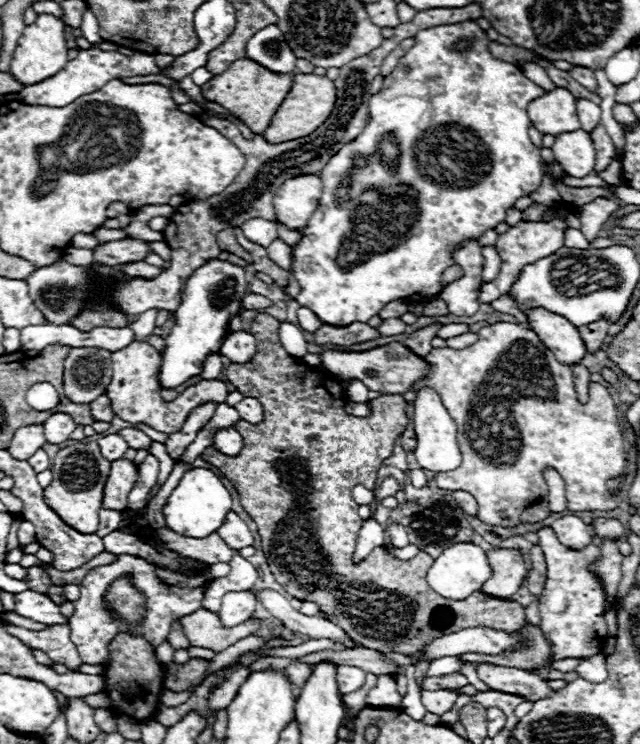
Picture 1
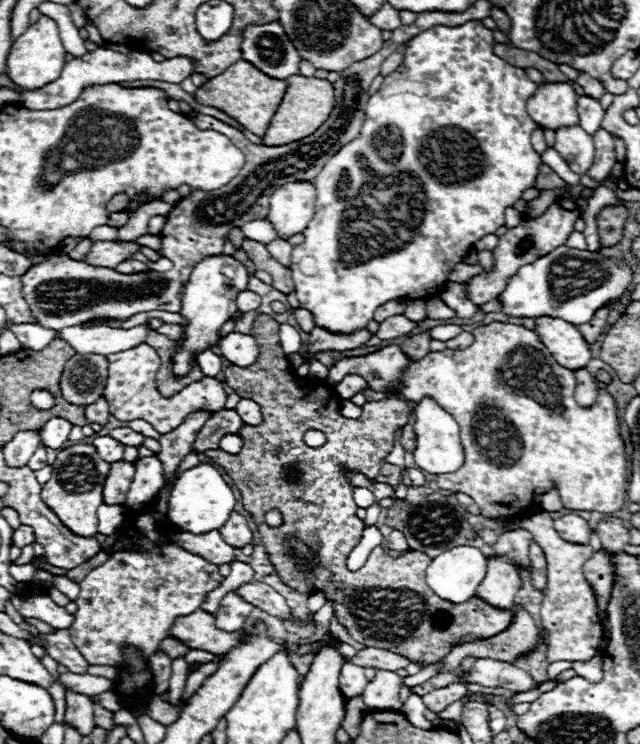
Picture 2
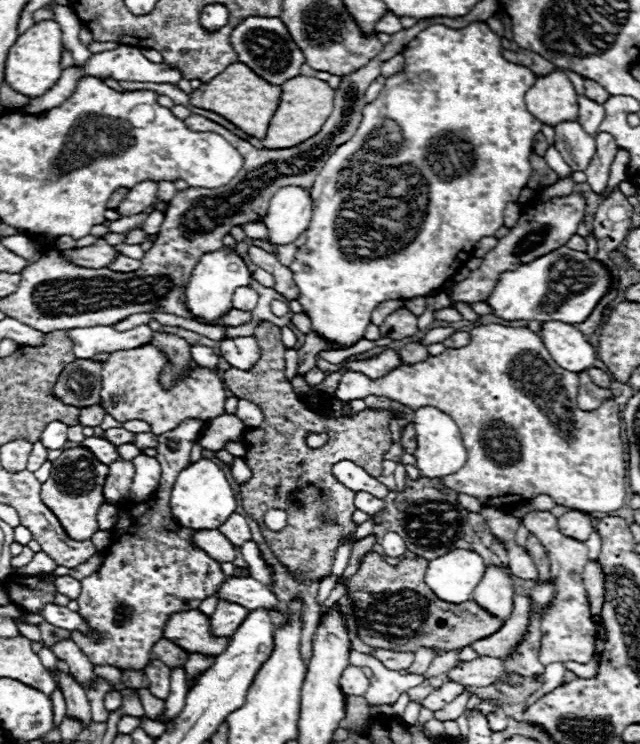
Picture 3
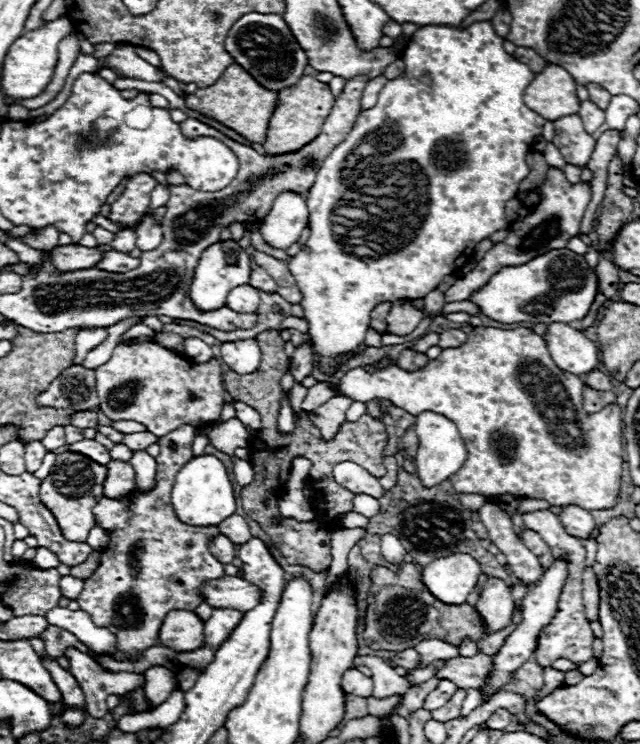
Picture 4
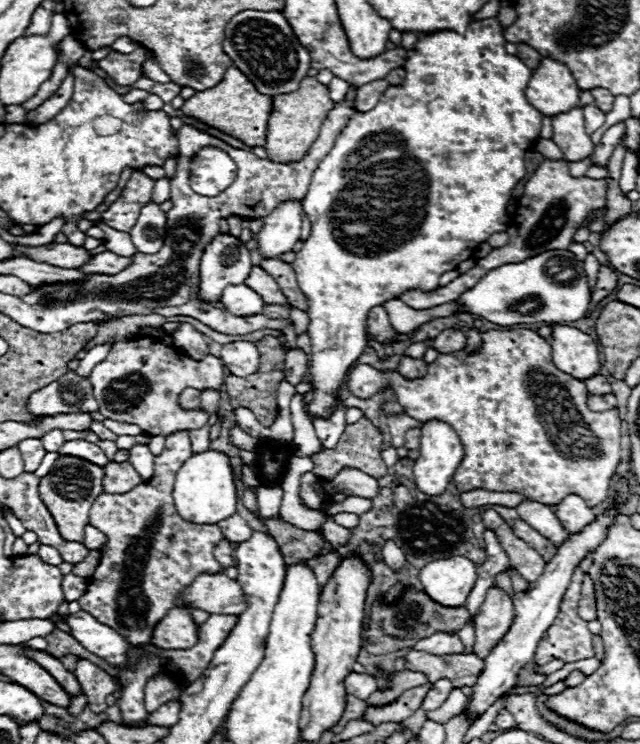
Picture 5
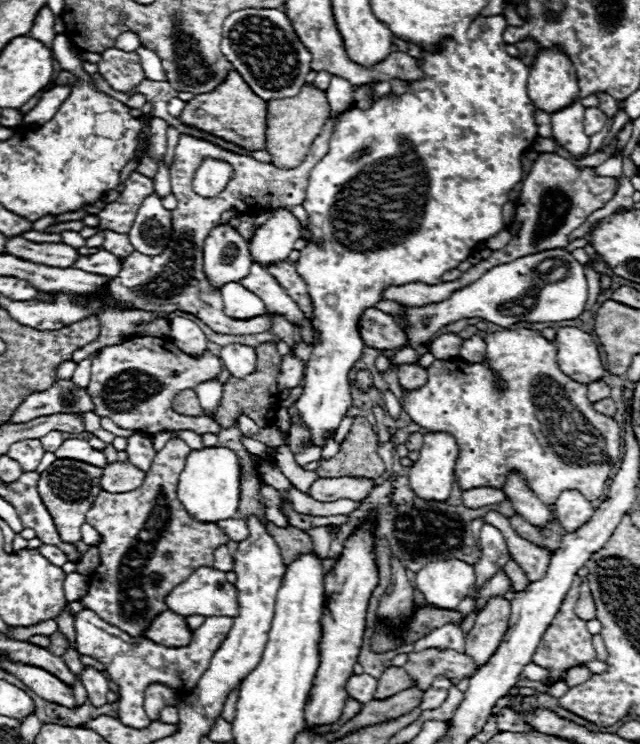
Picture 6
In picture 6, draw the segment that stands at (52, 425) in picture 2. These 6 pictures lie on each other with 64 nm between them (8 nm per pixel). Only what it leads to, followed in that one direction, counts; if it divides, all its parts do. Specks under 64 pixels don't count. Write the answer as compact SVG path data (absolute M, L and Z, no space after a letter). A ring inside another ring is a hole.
M52 430L52 432L48 432L44 438L40 438L40 442L44 444L44 450L46 450L46 452L56 452L56 448L64 442L64 438L62 438L62 432Z

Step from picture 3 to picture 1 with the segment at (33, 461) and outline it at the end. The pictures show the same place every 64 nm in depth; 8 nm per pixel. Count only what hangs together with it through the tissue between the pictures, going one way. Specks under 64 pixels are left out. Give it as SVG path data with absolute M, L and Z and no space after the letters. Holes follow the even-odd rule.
M40 448L34 456L28 458L28 464L32 464L32 468L34 468L36 472L42 472L42 470L50 468L50 460L48 460L48 456L46 456L46 452L44 452L42 448Z

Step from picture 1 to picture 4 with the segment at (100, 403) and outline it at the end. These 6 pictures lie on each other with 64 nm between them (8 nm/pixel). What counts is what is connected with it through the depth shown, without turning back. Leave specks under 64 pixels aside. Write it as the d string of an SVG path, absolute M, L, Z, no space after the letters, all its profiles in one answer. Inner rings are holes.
M84 410L84 412L76 412L74 416L70 416L70 424L76 428L94 428L98 424L98 416L92 410Z

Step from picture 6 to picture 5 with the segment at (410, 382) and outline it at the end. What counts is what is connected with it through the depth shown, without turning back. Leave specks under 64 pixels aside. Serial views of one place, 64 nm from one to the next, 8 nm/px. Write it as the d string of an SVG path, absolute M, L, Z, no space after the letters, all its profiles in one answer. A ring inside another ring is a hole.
M402 356L400 364L398 364L398 372L406 380L418 380L420 376L424 376L426 368L428 368L428 364L424 360L412 360L412 358L406 358L406 356Z

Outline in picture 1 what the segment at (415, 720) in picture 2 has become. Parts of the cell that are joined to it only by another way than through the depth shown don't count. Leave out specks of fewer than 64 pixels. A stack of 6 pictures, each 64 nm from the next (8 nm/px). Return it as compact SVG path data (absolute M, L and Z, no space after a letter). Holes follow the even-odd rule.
M414 666L406 668L407 694L402 699L402 711L411 716L414 720L422 721L426 709L421 702L421 689L414 678Z

